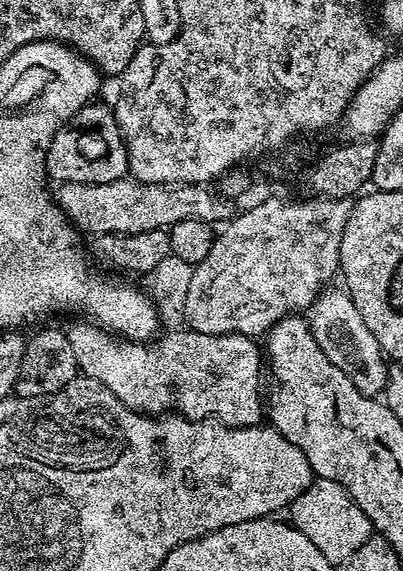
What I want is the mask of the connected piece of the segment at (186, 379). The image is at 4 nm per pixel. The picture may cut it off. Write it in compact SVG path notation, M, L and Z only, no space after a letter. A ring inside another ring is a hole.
M92 321L81 322L85 323L73 323L70 327L67 327L67 334L71 345L74 346L77 352L83 353L83 362L79 367L80 374L99 381L99 385L107 385L107 389L111 389L111 393L115 393L115 397L119 397L119 401L123 401L123 405L127 405L131 410L140 411L154 417L161 417L166 413L176 411L184 415L186 419L207 419L215 417L217 422L225 423L229 427L255 427L262 422L263 395L261 399L261 367L263 371L263 351L256 338L247 335L208 335L207 333L199 333L192 329L184 329L185 331L173 331L170 335L165 336L162 334L152 341L145 342L136 339L118 338L118 336L106 331L105 328L98 327Z

